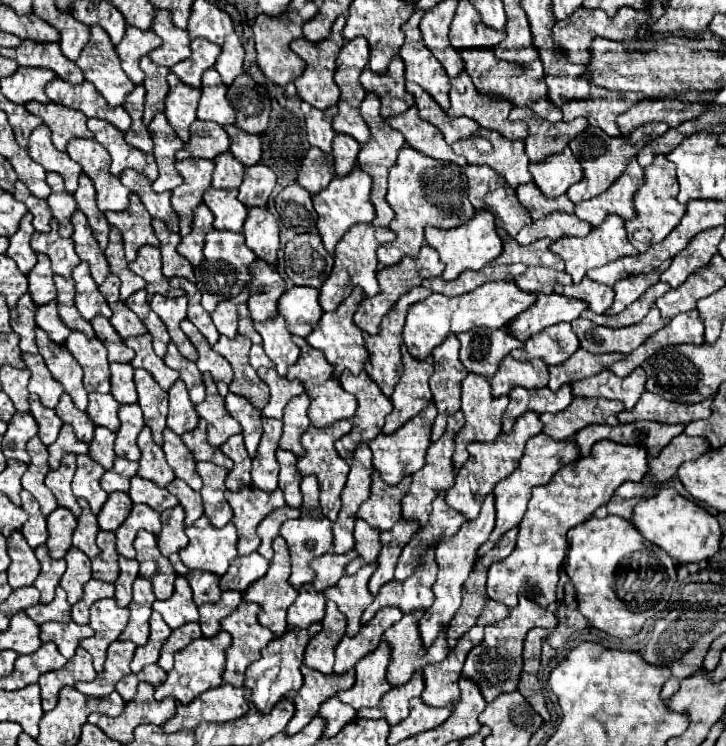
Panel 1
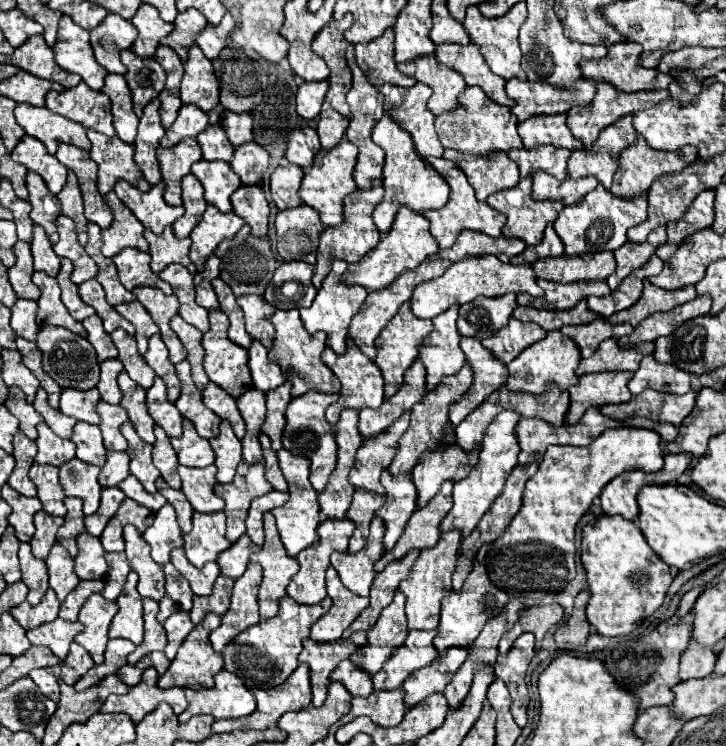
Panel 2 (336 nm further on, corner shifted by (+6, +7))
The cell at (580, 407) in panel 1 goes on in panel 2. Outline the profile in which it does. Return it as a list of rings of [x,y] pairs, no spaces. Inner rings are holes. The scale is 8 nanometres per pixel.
[[[598,372],[598,374],[584,374],[580,382],[570,392],[570,410],[568,410],[568,424],[576,424],[582,414],[592,406],[604,404],[622,404],[632,398],[628,390],[628,380],[632,372]]]

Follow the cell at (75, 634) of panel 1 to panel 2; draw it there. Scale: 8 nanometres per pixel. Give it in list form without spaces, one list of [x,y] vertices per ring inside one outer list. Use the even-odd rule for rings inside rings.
[[[56,618],[44,626],[38,626],[34,630],[28,630],[28,640],[36,646],[50,648],[60,660],[66,658],[68,648],[74,640],[74,636],[82,630],[80,622],[66,622],[62,618]]]

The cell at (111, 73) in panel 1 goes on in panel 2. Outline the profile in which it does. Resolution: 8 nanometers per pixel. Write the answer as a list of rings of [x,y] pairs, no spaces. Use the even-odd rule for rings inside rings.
[[[62,16],[60,18],[60,28],[58,28],[58,38],[54,44],[54,58],[60,68],[66,72],[80,74],[82,80],[92,88],[100,90],[104,84],[104,76],[108,74],[94,58],[90,40],[88,40],[88,30],[80,28],[72,18]]]

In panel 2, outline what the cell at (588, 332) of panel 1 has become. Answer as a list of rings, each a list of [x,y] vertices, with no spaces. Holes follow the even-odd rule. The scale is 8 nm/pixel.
[[[644,280],[644,292],[642,292],[640,300],[634,306],[630,306],[628,310],[612,314],[608,320],[612,324],[630,322],[632,326],[638,326],[650,314],[654,314],[654,312],[668,312],[674,306],[680,306],[680,304],[692,300],[692,298],[696,298],[696,290],[694,290],[692,284],[684,286],[680,290],[670,292],[670,290],[662,290],[662,288],[654,286],[654,284],[650,284],[648,280]]]

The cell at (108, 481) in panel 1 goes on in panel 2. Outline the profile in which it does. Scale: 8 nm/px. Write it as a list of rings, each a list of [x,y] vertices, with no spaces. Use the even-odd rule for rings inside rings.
[[[108,452],[108,460],[102,466],[102,472],[98,476],[100,486],[118,486],[128,476],[128,454],[126,452]]]

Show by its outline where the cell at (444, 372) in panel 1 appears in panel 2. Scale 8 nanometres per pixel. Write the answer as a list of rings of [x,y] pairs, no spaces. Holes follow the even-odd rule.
[[[458,306],[448,308],[436,316],[434,330],[420,342],[420,360],[426,366],[426,388],[432,390],[444,376],[452,376],[464,366],[464,352],[460,348],[460,332],[456,328]]]

